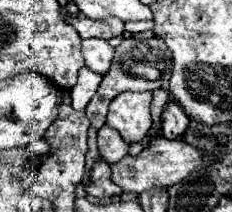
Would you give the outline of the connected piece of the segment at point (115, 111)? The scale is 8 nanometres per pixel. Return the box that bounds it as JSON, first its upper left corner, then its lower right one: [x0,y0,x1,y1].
[107,92,153,144]

